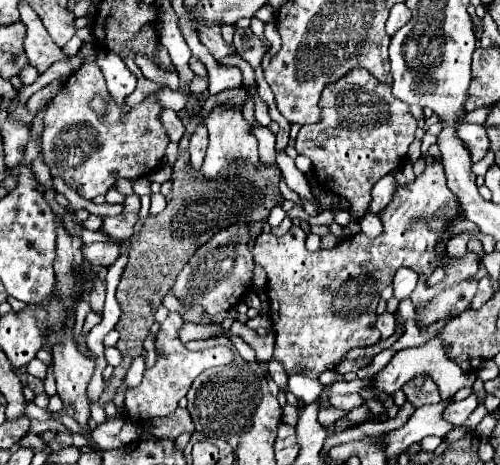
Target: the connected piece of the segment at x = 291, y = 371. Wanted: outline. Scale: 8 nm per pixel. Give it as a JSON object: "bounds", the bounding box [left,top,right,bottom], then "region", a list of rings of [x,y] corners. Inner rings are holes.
{"bounds":[253,159,479,379],"region":[[[437,159],[433,165],[425,167],[421,177],[397,189],[395,199],[379,213],[383,233],[373,241],[357,233],[331,249],[311,253],[305,247],[305,231],[301,227],[291,227],[283,237],[261,233],[253,245],[253,259],[267,271],[269,317],[275,329],[273,359],[285,367],[287,375],[319,379],[329,365],[339,363],[351,349],[375,345],[379,341],[375,307],[381,299],[381,291],[393,283],[399,267],[409,267],[419,273],[419,283],[413,291],[413,305],[417,311],[421,311],[433,295],[445,291],[445,287],[457,285],[475,275],[479,271],[479,259],[475,253],[469,251],[461,259],[435,255],[435,243],[449,237],[443,235],[443,229],[459,209],[457,197],[445,183],[443,165]],[[439,265],[447,269],[447,277],[431,287],[427,285],[427,279]]]}

